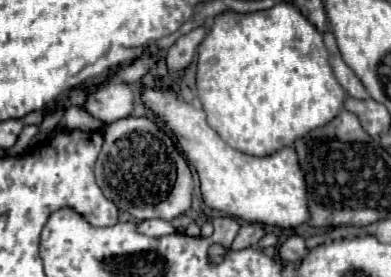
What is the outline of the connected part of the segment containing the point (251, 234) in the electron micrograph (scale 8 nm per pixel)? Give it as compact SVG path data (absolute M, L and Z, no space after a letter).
M242 224L238 236L236 236L236 242L232 246L236 246L236 250L240 248L248 248L248 246L256 246L258 240L264 236L266 232L258 226L258 224Z

